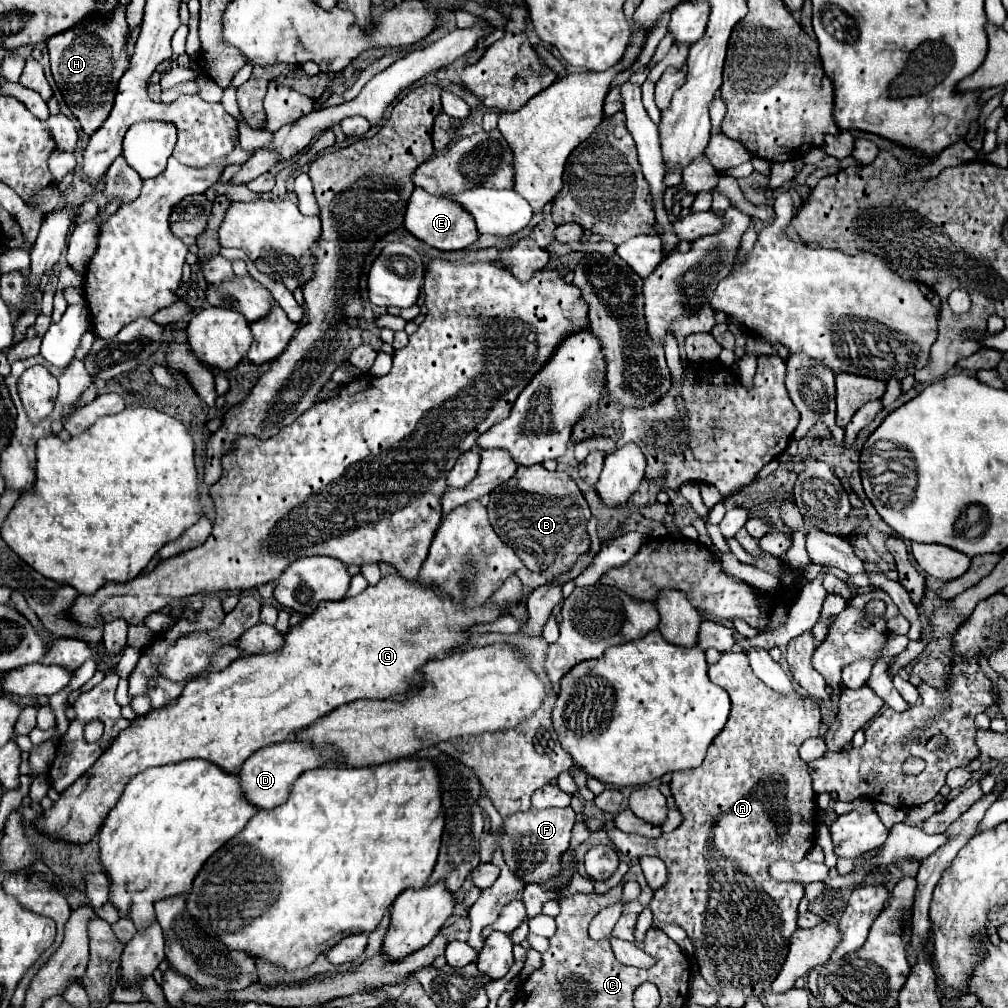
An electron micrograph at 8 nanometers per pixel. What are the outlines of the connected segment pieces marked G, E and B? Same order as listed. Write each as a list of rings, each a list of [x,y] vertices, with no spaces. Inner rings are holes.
[[[390,574],[376,586],[368,586],[354,598],[322,602],[322,606],[318,606],[314,614],[304,616],[300,624],[290,626],[288,634],[284,636],[286,642],[282,648],[270,654],[238,658],[222,672],[212,672],[198,680],[190,680],[174,702],[166,704],[162,710],[150,710],[148,716],[134,718],[132,724],[122,730],[122,734],[118,734],[118,738],[104,750],[102,758],[98,758],[98,762],[82,778],[78,778],[78,782],[74,782],[70,790],[64,790],[50,810],[42,812],[34,820],[34,826],[52,840],[62,840],[68,844],[88,844],[102,826],[108,812],[118,802],[128,780],[144,772],[146,768],[200,758],[214,762],[228,774],[234,774],[256,750],[294,738],[298,730],[314,724],[318,718],[348,702],[360,698],[388,700],[400,692],[406,692],[410,688],[410,682],[420,684],[420,668],[428,660],[442,658],[452,648],[464,644],[470,636],[470,632],[466,630],[468,624],[494,622],[496,618],[506,614],[506,604],[518,600],[524,600],[524,590],[522,582],[516,576],[510,576],[484,606],[462,610],[438,590],[422,588],[418,582],[406,582],[406,578],[398,574]]]
[[[414,188],[410,196],[410,202],[404,214],[404,226],[412,236],[416,236],[418,240],[438,250],[464,250],[478,240],[476,226],[466,210],[462,210],[456,202],[444,196],[432,196],[422,188]]]
[[[540,464],[518,468],[508,482],[490,494],[488,518],[494,532],[520,556],[528,570],[548,580],[566,572],[580,554],[590,550],[590,542],[582,542],[586,538],[590,508],[566,472],[548,472]]]

